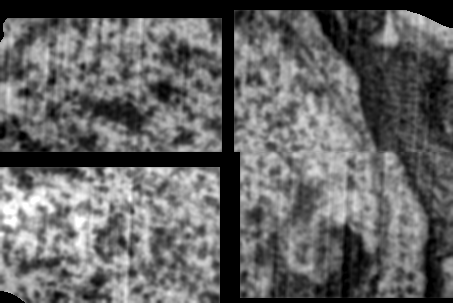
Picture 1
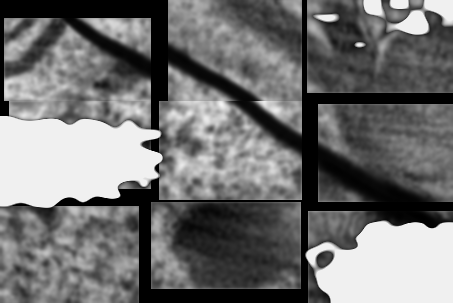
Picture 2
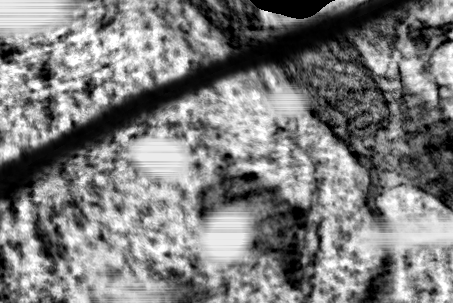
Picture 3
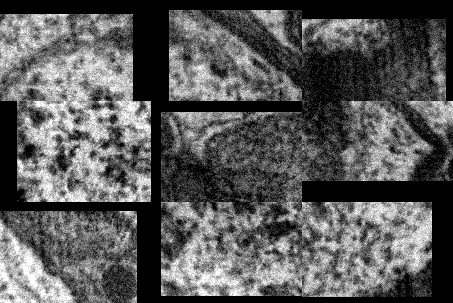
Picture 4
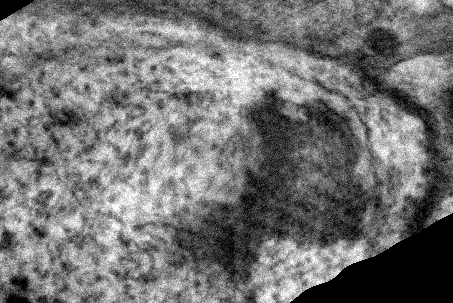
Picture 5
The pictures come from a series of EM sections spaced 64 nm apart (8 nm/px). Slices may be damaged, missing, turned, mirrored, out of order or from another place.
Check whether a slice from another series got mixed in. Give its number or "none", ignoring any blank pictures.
none

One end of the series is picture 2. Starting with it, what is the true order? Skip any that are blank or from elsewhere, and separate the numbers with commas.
2, 4, 5, 1, 3

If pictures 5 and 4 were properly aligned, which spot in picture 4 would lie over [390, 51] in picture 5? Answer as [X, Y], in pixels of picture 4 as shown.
[120, 296]

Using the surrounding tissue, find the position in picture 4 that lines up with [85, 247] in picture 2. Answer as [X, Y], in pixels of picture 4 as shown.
[216, 261]

